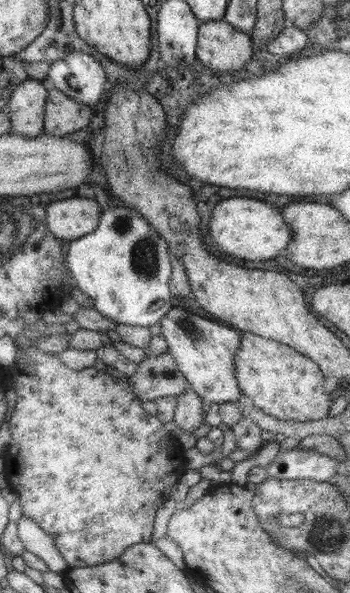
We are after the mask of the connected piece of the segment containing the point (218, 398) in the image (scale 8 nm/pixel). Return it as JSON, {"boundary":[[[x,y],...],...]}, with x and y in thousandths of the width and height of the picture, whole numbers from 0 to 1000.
{"boundary":[[[491,516],[454,545],[463,568],[480,580],[477,592],[497,600],[514,629],[526,631],[554,661],[606,681],[680,678],[691,663],[674,639],[671,605],[686,583],[686,558],[551,531],[514,516]]]}

